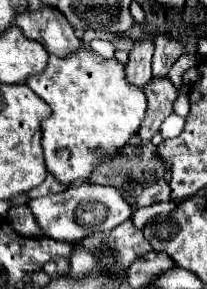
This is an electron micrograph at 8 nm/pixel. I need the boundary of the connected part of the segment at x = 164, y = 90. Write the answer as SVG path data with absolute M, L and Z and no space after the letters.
M152 79L144 85L144 93L148 97L148 109L146 117L138 129L138 135L146 141L152 139L152 135L160 129L164 117L172 113L172 105L176 99L176 87L172 85L170 79Z

